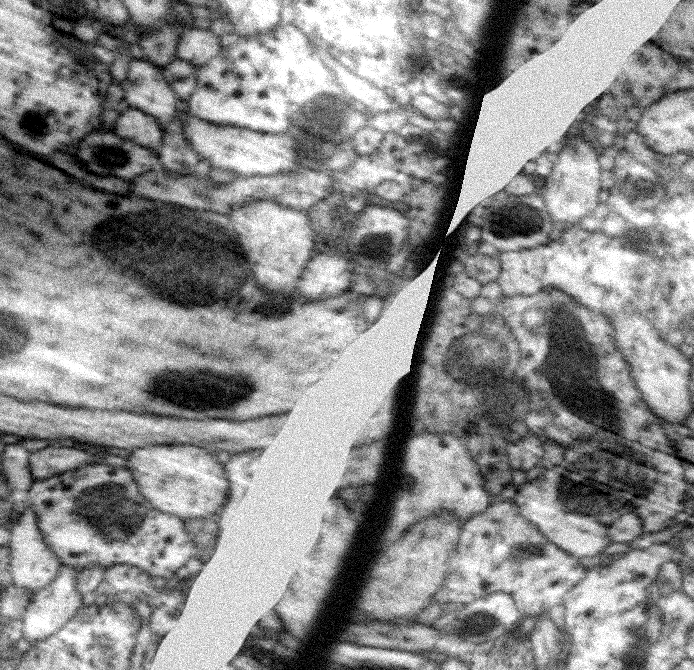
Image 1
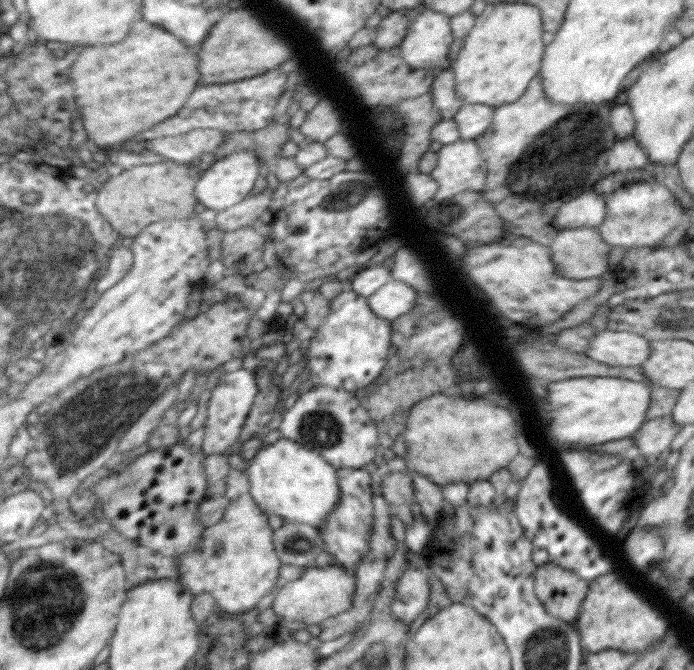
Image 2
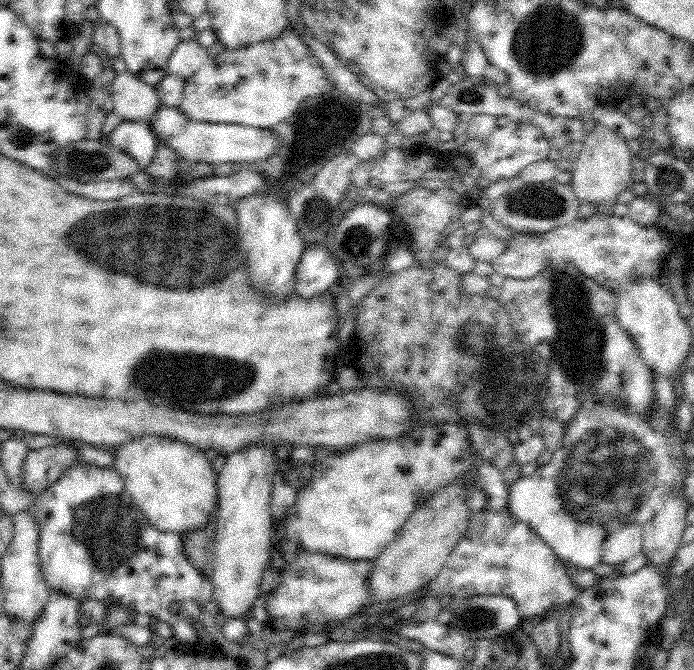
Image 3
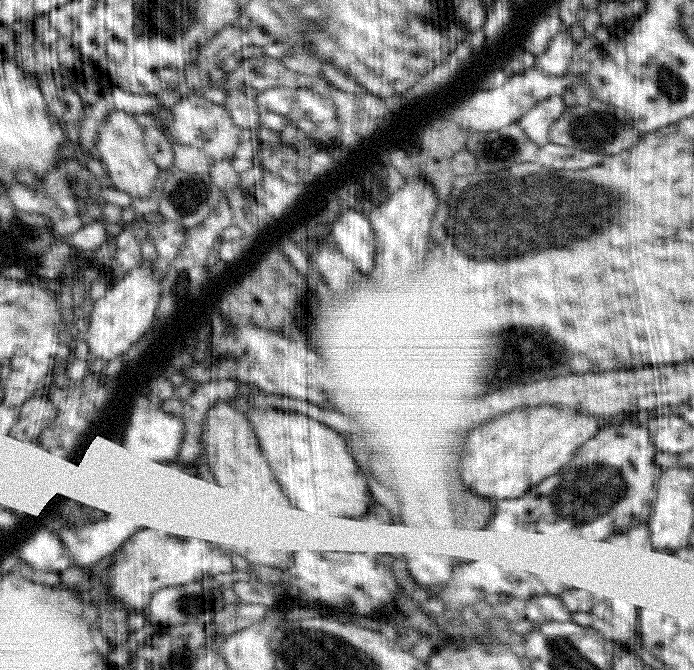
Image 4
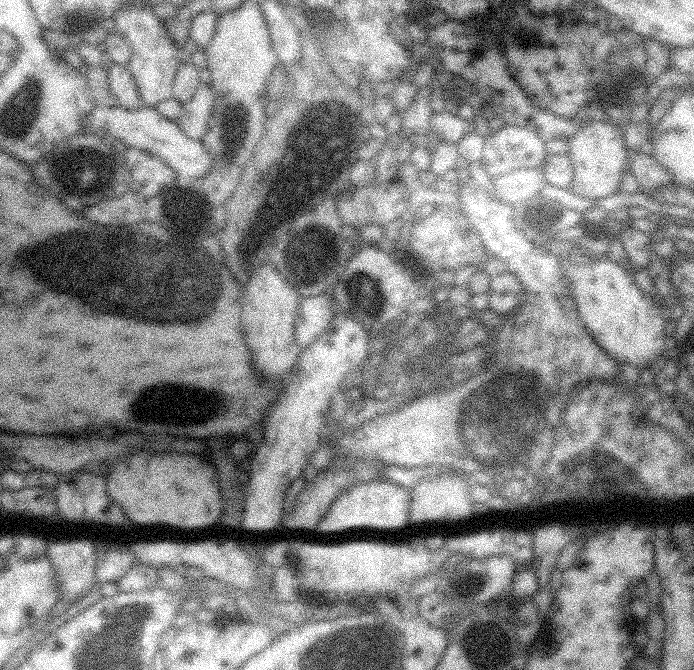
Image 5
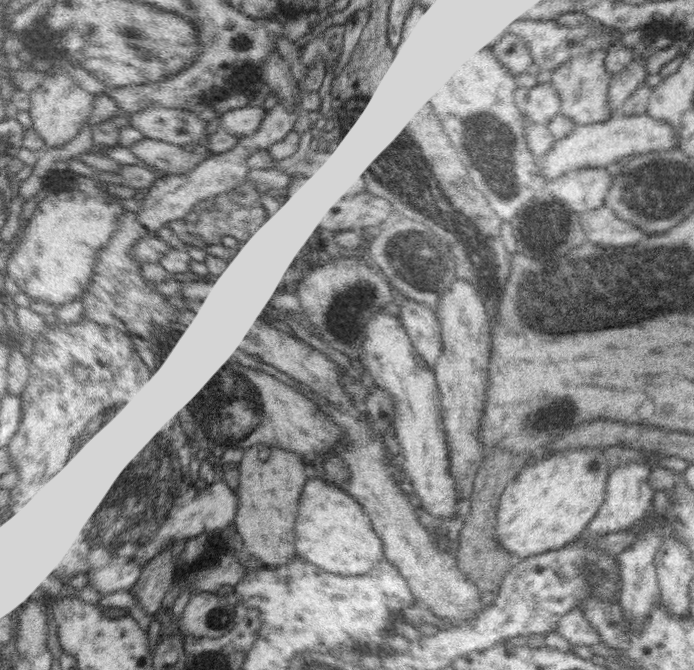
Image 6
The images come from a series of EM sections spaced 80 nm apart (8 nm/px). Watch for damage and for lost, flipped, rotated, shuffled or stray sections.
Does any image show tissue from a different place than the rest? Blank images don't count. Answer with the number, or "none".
2

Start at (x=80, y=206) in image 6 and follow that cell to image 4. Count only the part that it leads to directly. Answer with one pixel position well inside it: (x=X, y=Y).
(x=127, y=312)

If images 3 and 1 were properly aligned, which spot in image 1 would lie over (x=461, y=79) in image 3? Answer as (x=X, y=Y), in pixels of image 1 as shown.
(x=445, y=63)

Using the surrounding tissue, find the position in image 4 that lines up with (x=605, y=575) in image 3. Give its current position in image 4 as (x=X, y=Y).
(x=51, y=582)

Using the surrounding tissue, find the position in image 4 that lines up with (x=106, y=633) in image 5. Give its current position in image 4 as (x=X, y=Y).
(x=579, y=655)

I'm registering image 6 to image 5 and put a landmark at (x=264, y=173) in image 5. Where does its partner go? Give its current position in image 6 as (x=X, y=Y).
(x=456, y=181)

